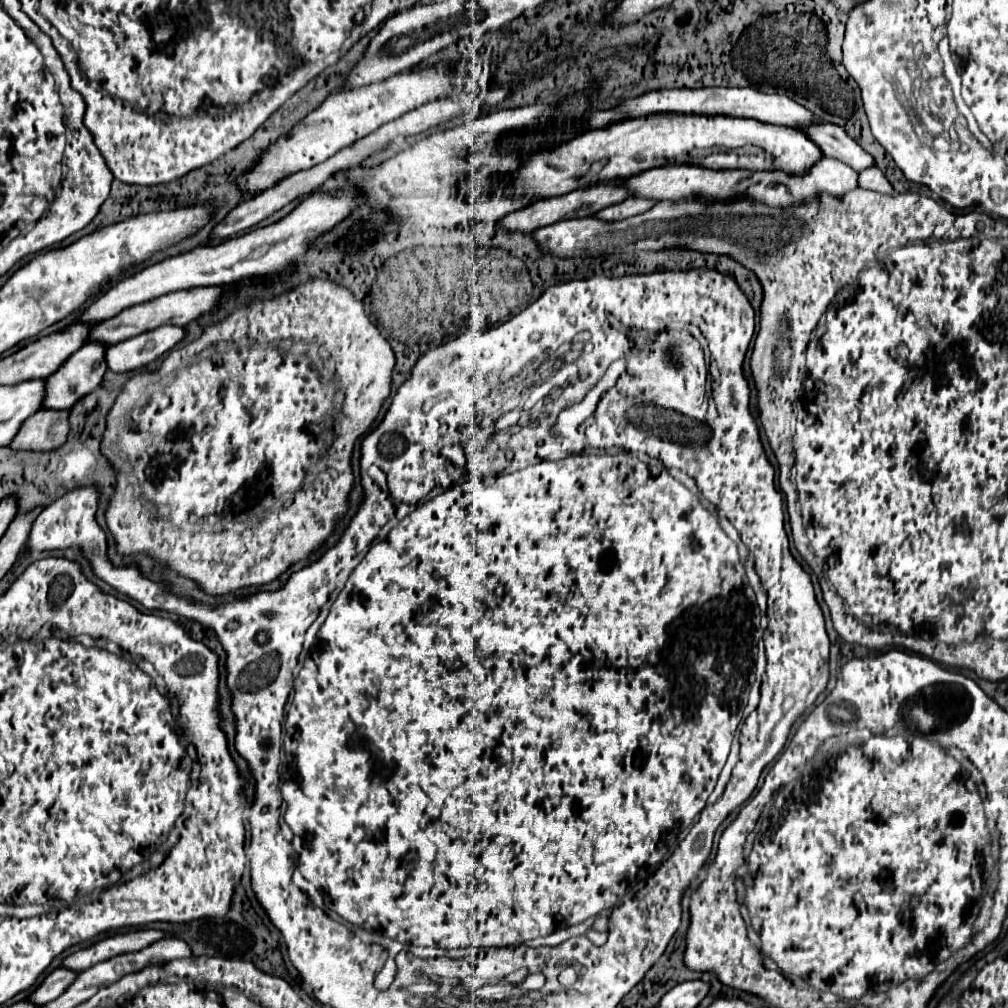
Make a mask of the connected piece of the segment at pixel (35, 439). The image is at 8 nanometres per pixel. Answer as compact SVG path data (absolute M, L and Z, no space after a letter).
M41 409L35 417L29 417L19 431L19 437L11 441L11 449L29 451L53 451L59 449L69 435L69 409Z

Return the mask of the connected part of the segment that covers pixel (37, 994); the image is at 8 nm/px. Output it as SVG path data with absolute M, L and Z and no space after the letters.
M55 969L51 975L47 975L47 979L33 991L31 995L31 1001L35 1001L37 1005L43 1005L43 1003L49 1003L53 999L57 999L59 995L63 995L63 991L67 991L67 987L77 979L77 971L71 971L71 969Z

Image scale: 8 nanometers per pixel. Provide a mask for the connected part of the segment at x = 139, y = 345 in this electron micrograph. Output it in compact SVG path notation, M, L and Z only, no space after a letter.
M159 327L139 337L115 343L107 349L107 365L113 373L131 373L153 363L157 357L173 349L185 339L183 327Z

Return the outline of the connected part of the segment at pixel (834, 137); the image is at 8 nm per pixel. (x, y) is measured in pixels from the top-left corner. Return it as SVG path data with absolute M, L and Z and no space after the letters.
M823 123L823 125L815 125L815 129L805 129L805 133L823 149L823 155L847 163L857 173L875 167L873 155L867 153L855 139L851 139L847 131L839 125Z

